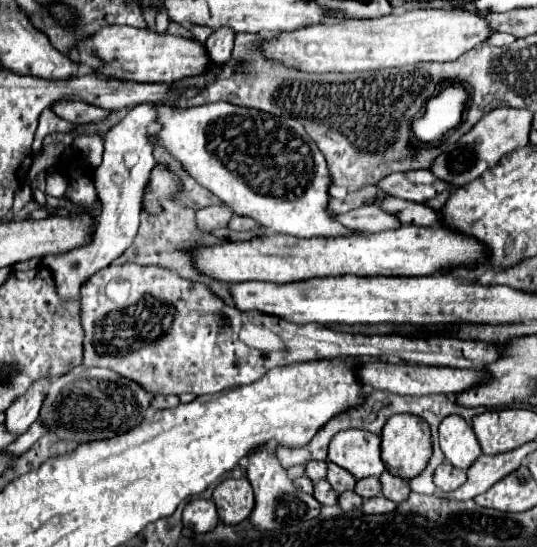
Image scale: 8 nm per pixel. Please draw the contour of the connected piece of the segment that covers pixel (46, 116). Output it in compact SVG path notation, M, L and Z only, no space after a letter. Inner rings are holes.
M44 109L42 115L40 115L40 125L36 129L36 137L32 144L32 153L36 155L40 149L42 149L42 141L48 133L54 133L54 131L60 131L60 133L72 133L76 129L76 125L68 123L66 119L60 119L58 115L54 115L50 109Z

